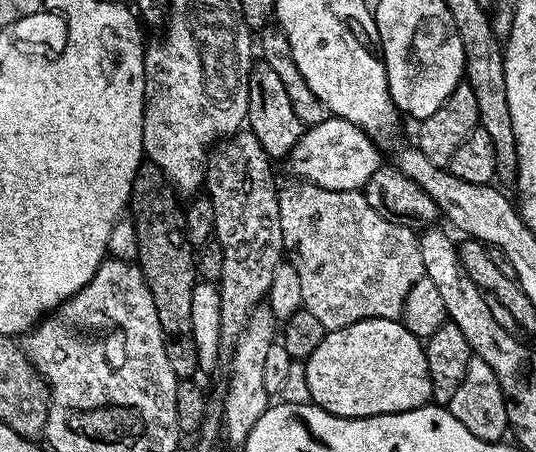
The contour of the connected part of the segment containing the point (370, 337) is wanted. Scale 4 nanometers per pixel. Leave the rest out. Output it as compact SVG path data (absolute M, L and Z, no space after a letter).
M367 318L351 326L326 331L319 346L304 361L304 366L310 401L323 410L336 416L345 416L348 420L362 420L364 416L386 416L424 408L430 403L433 394L422 341L405 329L400 319Z

